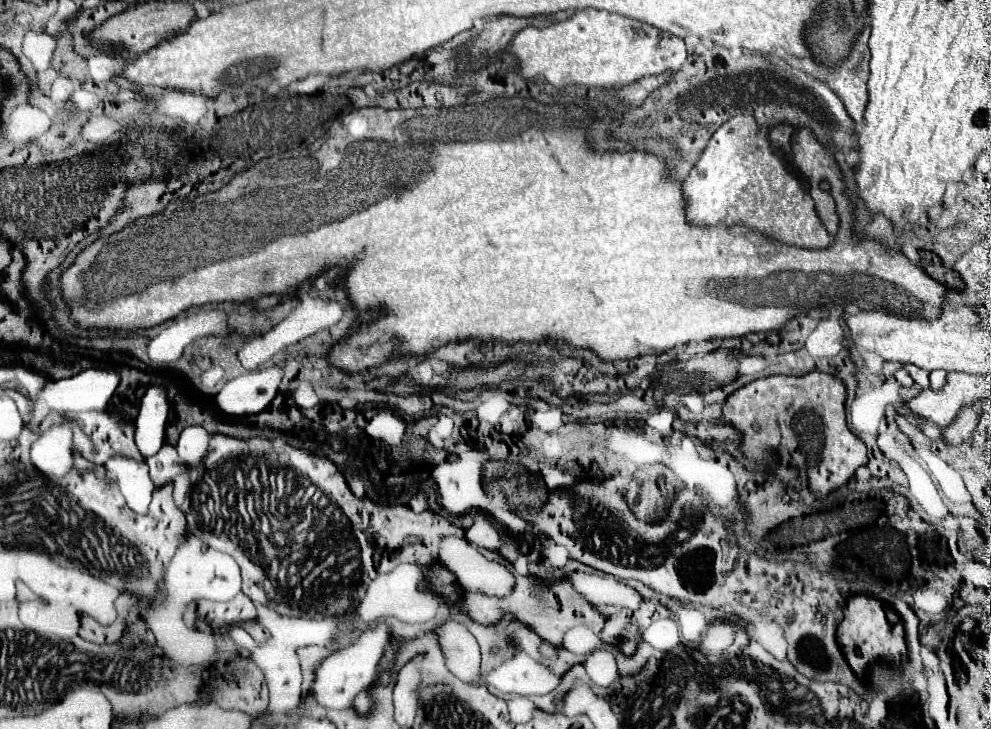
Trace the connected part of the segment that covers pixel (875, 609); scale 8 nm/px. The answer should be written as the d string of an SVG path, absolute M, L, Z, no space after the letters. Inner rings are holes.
M855 594L845 600L843 604L843 618L837 626L837 640L839 646L849 662L851 668L867 668L867 664L875 660L889 660L893 664L901 662L907 644L905 644L905 634L899 616L893 616L897 612L891 612L881 600L871 598L867 594Z

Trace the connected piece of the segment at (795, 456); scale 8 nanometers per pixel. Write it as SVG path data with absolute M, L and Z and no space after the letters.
M809 372L803 376L769 376L769 378L759 378L737 392L733 392L723 406L723 420L733 424L737 430L743 432L741 440L741 450L745 452L747 458L755 462L755 468L763 470L771 464L771 452L779 454L781 448L787 448L789 452L789 464L795 464L801 460L807 470L807 480L809 488L817 494L829 494L833 488L843 486L849 482L849 478L867 464L867 448L865 444L847 428L845 420L845 384L827 372Z

